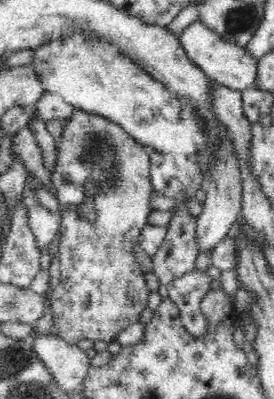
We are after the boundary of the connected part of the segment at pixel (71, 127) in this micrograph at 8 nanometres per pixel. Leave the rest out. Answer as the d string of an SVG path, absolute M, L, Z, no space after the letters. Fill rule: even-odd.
M74 108L56 147L57 162L55 170L51 172L51 181L56 188L55 197L61 211L61 279L47 299L54 323L47 333L60 337L71 345L76 345L81 339L113 342L121 330L139 322L139 316L147 308L152 293L145 284L145 274L135 259L135 245L153 210L151 204L154 187L150 180L149 149L115 122L81 108Z

